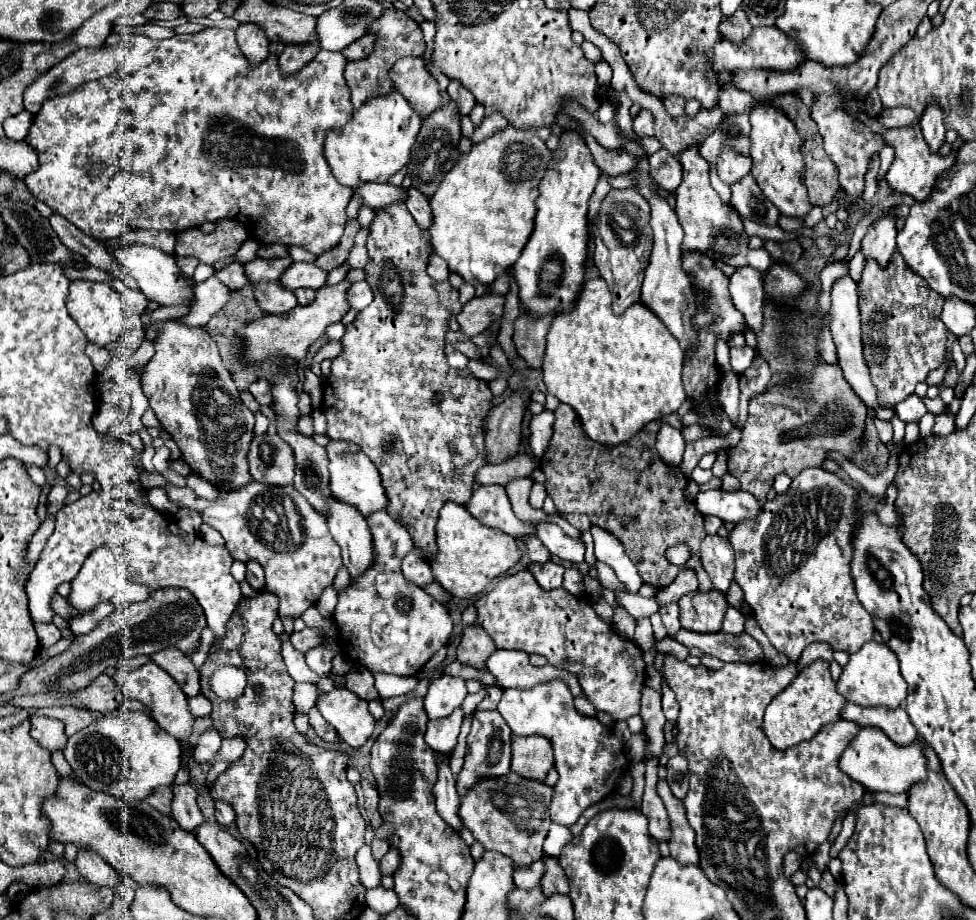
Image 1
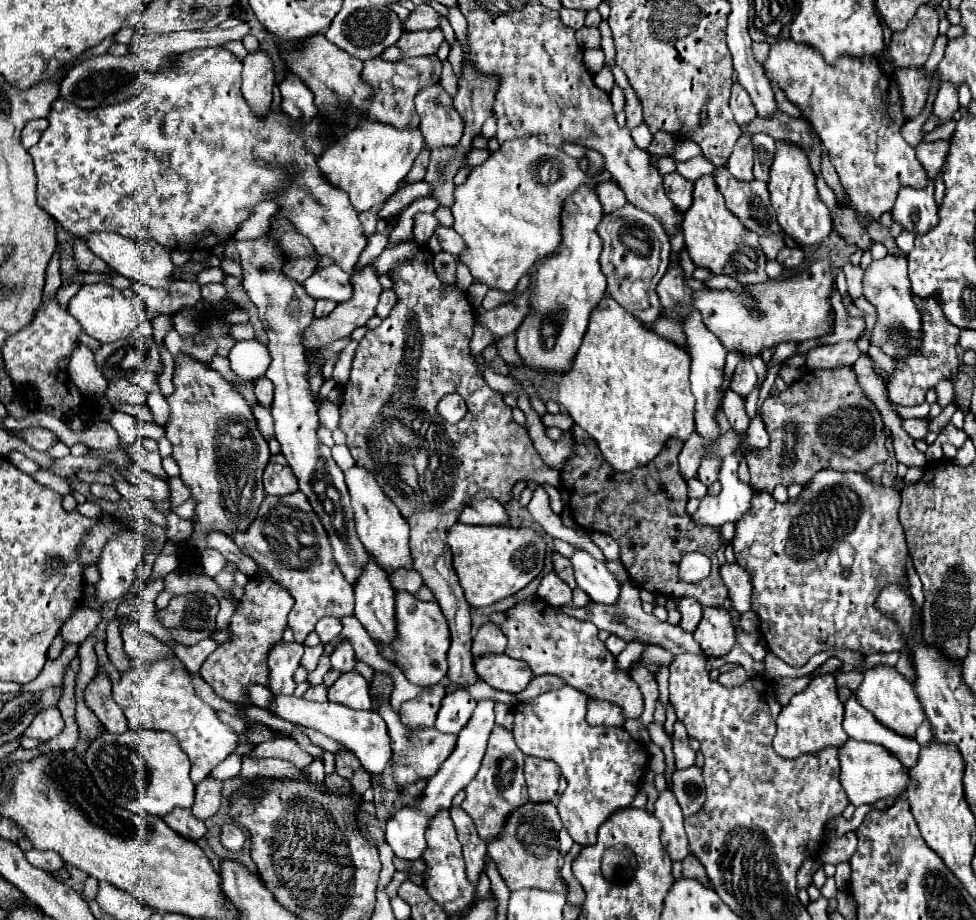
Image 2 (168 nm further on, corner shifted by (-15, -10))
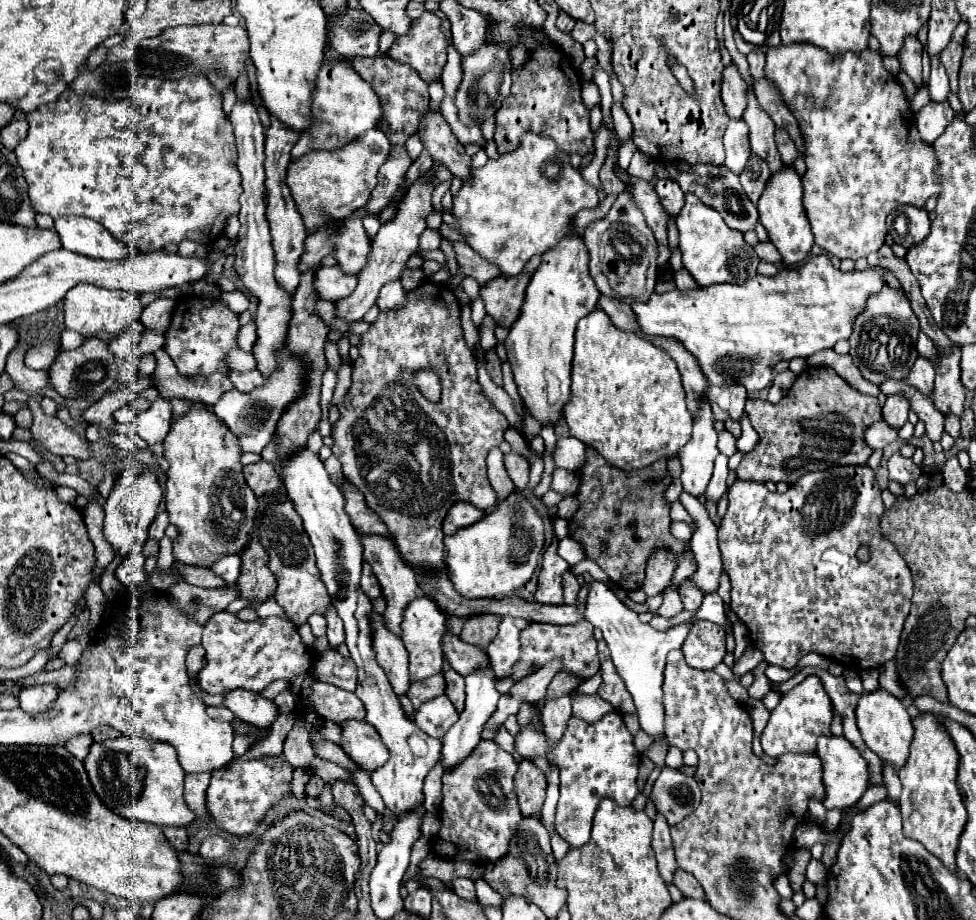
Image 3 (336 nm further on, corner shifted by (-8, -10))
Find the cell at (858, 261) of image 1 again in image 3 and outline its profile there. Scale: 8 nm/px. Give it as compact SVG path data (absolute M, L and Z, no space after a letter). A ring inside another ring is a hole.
M918 358L912 366L912 372L902 378L906 384L914 386L916 390L920 390L926 398L932 398L932 390L934 390L934 376L936 376L936 370L934 370L934 364L928 360L928 358Z

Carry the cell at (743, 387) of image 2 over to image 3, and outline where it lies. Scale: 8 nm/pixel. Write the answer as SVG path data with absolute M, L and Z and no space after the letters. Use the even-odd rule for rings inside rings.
M724 384L724 386L710 386L708 398L712 402L712 412L716 414L716 420L734 418L738 420L744 412L744 402L748 398L748 392L742 384Z

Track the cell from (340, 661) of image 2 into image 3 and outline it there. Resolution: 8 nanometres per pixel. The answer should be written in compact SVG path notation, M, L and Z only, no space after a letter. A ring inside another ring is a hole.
M334 606L324 616L328 620L328 642L330 642L330 648L336 650L340 644L344 644L344 626L342 626L342 620L336 614L336 608Z

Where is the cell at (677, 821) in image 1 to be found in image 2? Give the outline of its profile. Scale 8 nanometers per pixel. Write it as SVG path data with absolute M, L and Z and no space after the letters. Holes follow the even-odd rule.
M687 856L683 860L683 878L691 878L701 882L703 886L709 886L709 878L705 874L705 868L701 866L701 862L695 856Z

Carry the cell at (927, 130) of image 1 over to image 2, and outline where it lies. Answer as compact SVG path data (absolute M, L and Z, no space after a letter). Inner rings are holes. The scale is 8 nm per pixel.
M943 84L937 92L935 104L933 104L933 114L937 114L941 118L941 122L949 122L951 116L959 110L959 102L957 102L957 88L953 84Z

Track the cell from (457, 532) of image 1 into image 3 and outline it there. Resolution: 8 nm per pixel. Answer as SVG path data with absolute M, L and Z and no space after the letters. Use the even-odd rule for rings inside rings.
M514 490L508 498L500 500L496 510L488 512L478 524L460 528L458 532L444 536L448 578L452 580L454 590L468 600L504 598L532 578L542 546L542 520L524 498L524 492Z

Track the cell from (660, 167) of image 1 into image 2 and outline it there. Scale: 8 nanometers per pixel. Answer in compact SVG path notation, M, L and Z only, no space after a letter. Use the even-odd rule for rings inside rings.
M671 172L671 174L663 176L663 180L665 180L665 194L667 194L667 198L681 212L685 212L691 206L691 202L693 202L693 182L685 180L677 172Z

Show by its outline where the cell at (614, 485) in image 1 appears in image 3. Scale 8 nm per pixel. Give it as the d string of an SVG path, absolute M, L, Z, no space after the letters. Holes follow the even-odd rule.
M586 446L586 462L576 472L580 478L580 488L576 492L578 510L568 520L570 538L580 542L586 548L586 556L598 562L612 582L624 590L642 588L646 564L654 552L666 550L680 560L690 548L688 540L678 540L670 532L670 502L664 494L672 476L666 464L668 460L662 458L648 468L626 472L610 466L594 448Z

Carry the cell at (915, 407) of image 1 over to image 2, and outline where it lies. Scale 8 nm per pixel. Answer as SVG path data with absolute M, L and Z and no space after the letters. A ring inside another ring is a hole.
M903 420L903 430L913 438L913 440L919 440L919 438L925 438L927 434L927 420Z

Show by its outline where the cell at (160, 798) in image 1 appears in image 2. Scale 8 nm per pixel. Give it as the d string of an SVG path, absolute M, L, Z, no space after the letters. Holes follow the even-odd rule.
M175 808L171 814L167 814L165 824L175 830L179 836L187 838L187 840L201 840L205 836L205 824L201 820L197 820L191 810L183 810L183 808Z

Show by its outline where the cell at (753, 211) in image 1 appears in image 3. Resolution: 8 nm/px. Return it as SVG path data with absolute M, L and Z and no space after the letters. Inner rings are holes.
M696 164L688 172L678 174L678 184L684 192L694 192L704 204L718 210L724 218L724 222L740 232L754 230L758 220L758 208L756 204L746 196L746 192L740 186L740 180L736 174L732 174L726 166L708 166L708 164Z

